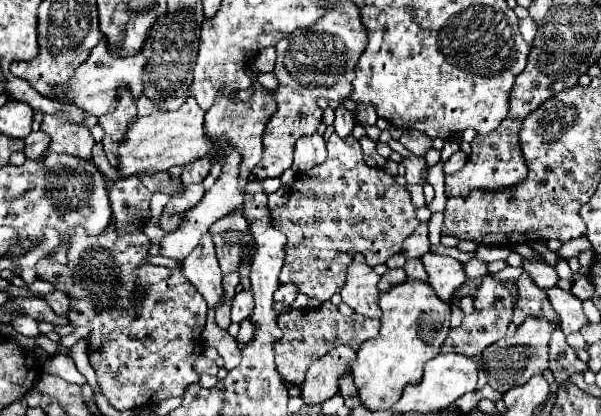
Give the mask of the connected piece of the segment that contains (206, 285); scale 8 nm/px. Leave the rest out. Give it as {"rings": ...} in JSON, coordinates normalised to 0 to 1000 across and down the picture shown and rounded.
{"rings":[[[336,572],[329,596],[303,625],[306,663],[319,688],[336,707],[349,745],[359,745],[373,731],[373,692],[369,692],[369,649],[363,639],[353,572]]]}

